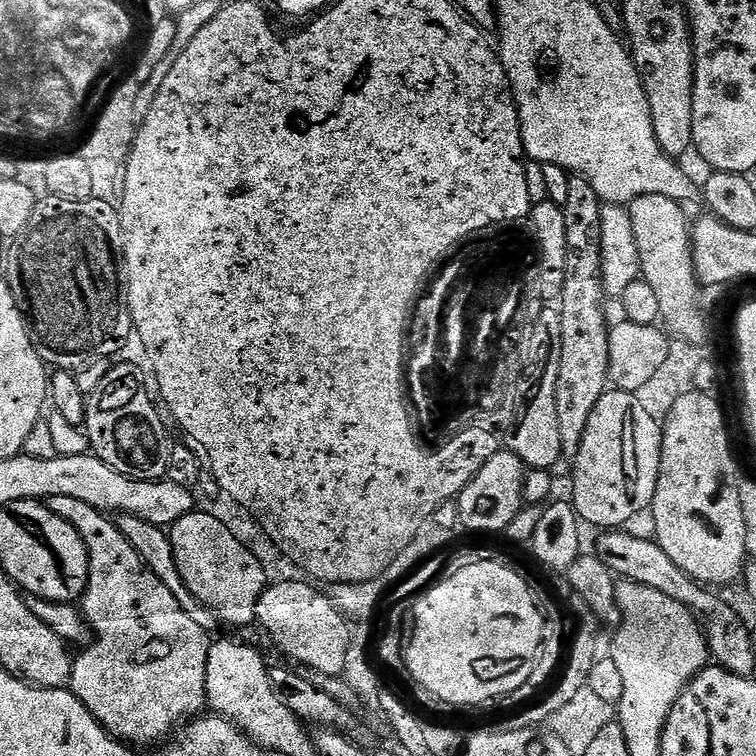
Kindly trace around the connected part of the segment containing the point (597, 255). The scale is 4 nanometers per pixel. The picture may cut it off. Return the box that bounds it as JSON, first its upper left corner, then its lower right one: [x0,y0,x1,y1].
[558,175,610,462]

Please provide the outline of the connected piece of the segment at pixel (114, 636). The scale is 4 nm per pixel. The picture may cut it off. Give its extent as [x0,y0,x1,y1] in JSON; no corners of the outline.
[46,498,210,746]

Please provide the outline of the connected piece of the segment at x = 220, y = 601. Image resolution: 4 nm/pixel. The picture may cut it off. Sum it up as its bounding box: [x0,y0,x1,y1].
[170,510,266,628]

